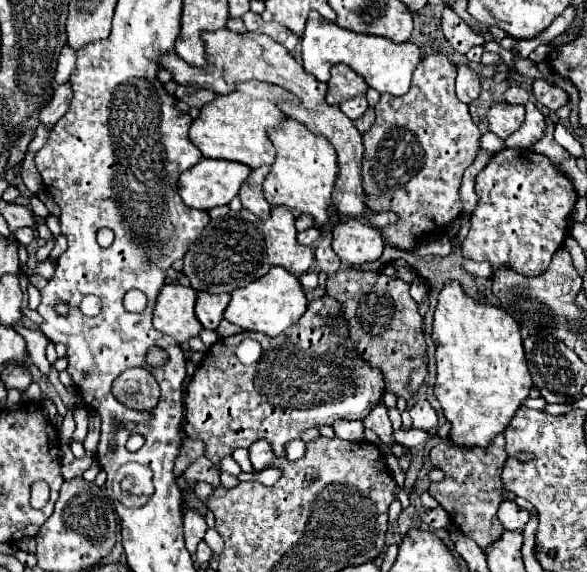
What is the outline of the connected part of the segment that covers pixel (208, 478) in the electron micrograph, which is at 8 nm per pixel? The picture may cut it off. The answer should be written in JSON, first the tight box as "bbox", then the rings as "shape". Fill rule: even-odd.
{"bbox":[184,458,220,486],"shape":[[[200,458],[196,462],[192,462],[188,466],[188,470],[184,472],[186,482],[196,484],[196,482],[208,482],[212,486],[218,486],[220,482],[220,472],[216,470],[216,466],[208,460],[208,458]]]}

